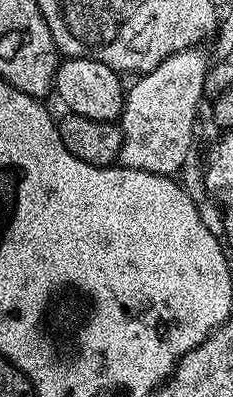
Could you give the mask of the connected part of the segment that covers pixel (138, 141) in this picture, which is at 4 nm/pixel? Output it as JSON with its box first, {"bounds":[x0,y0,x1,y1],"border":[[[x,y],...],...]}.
{"bounds":[118,46,209,176],"border":[[[198,46],[187,47],[184,51],[173,53],[161,61],[151,71],[140,74],[132,87],[128,86],[123,100],[121,126],[123,144],[118,162],[124,167],[132,167],[158,175],[174,176],[187,163],[191,155],[191,142],[195,139],[195,114],[199,111],[199,102],[205,99],[203,86],[205,73],[209,66],[209,58]]]}

